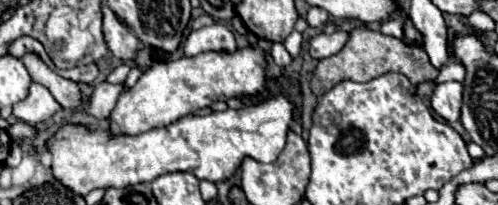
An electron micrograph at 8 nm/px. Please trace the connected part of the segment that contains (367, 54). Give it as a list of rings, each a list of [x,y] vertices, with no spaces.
[[[358,26],[348,32],[348,42],[344,44],[344,48],[338,54],[318,62],[318,66],[312,74],[312,80],[310,80],[310,88],[316,96],[322,96],[342,80],[368,82],[376,76],[386,74],[386,72],[400,72],[414,84],[420,84],[424,80],[434,80],[438,76],[438,68],[434,68],[430,64],[424,48],[410,46],[410,44],[406,44],[398,38],[390,38],[378,30],[374,32],[368,26]]]

